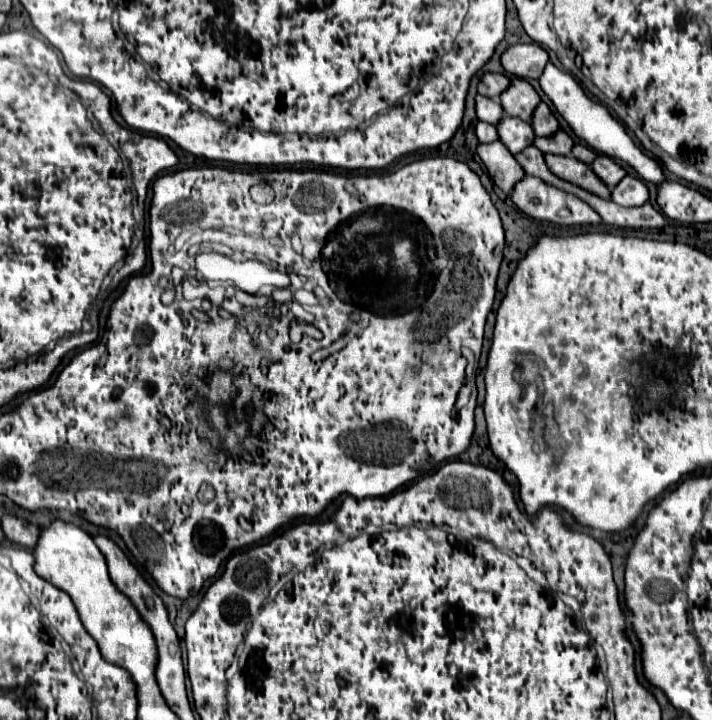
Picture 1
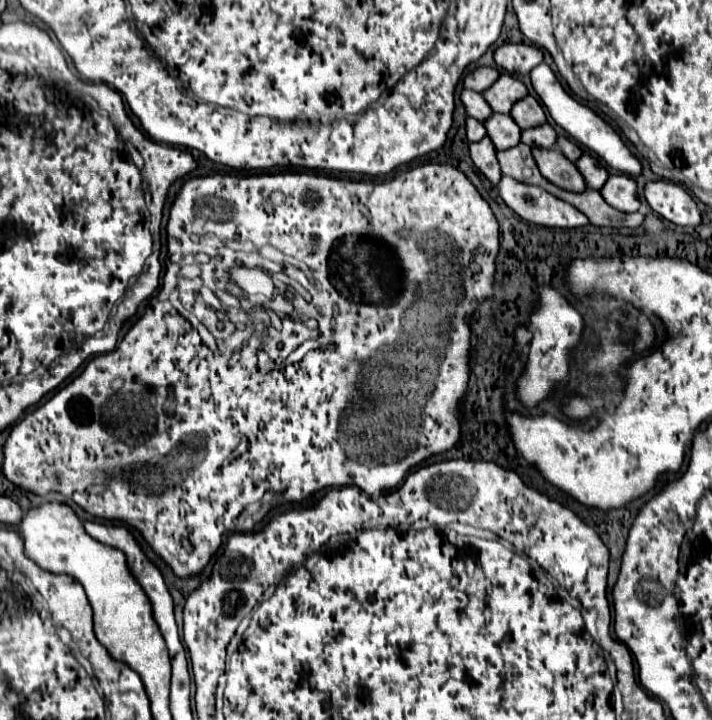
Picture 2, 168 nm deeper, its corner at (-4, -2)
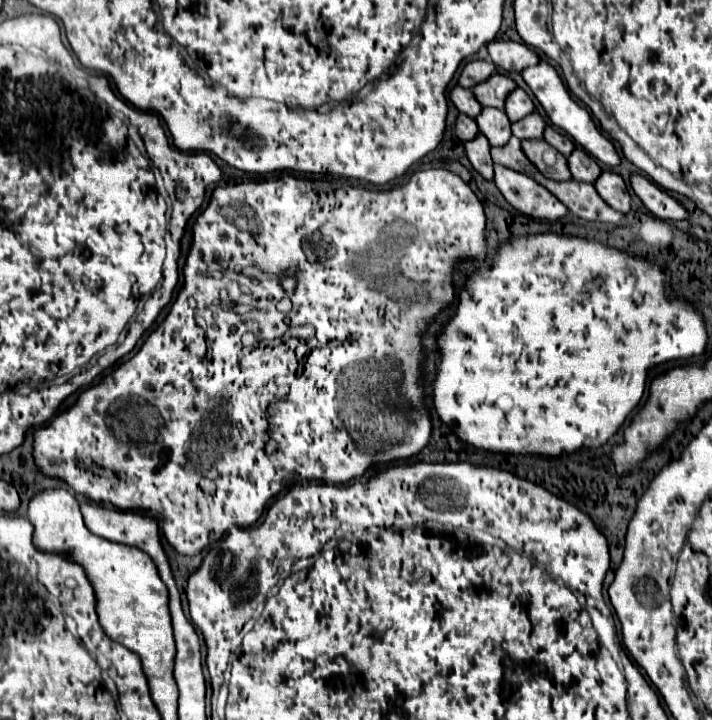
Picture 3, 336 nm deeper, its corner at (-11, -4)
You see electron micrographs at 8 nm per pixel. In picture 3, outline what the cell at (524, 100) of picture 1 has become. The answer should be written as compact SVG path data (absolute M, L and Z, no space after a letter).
M492 74L488 80L484 80L482 84L476 84L472 88L474 98L482 104L482 106L492 106L492 108L500 108L504 106L504 96L516 88L516 84L504 76L504 74Z

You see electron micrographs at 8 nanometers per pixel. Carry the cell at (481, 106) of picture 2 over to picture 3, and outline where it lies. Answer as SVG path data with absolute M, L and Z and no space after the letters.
M454 86L450 90L450 100L462 114L468 114L472 118L476 118L480 114L480 110L482 110L478 100L472 96L472 92L466 90L466 88L460 88L460 86Z

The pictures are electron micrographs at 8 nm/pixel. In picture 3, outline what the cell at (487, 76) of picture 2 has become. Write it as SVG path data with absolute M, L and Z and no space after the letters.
M472 60L462 68L458 84L462 88L472 88L474 84L480 84L488 76L492 76L492 72L496 72L496 66L492 62L488 62L488 60Z

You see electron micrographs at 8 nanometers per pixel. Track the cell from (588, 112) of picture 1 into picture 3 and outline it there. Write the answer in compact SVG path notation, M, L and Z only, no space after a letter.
M542 60L542 62L538 62L536 66L524 68L524 70L520 72L520 76L524 78L524 82L528 84L528 88L532 90L532 94L536 96L536 100L540 102L540 106L544 108L544 112L548 114L548 118L552 120L552 124L554 124L556 128L564 130L574 142L578 142L588 154L592 154L592 156L594 156L596 160L600 160L602 164L606 164L606 166L618 166L618 164L620 164L620 156L618 156L618 152L614 150L614 144L612 144L602 132L598 132L598 126L596 126L596 122L592 120L590 112L588 112L586 108L582 108L578 102L572 100L568 88L566 88L564 82L560 80L560 76L558 76L558 72L556 72L556 68L554 68L552 64L548 64L548 62Z

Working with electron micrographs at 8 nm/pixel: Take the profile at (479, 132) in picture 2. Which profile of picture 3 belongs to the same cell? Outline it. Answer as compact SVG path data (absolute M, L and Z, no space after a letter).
M458 114L454 132L456 132L456 136L458 136L460 140L472 140L472 136L476 136L476 132L478 132L474 118L470 118L470 116L466 116L466 114Z

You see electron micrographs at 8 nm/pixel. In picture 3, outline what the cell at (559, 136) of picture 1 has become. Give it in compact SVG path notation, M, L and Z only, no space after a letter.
M532 112L512 124L512 134L520 140L532 140L532 138L542 138L544 128L546 128L546 124L544 124L542 116L538 112Z

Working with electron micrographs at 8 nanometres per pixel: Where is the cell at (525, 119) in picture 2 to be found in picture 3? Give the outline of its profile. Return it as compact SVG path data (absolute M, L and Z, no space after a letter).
M514 88L506 96L504 112L506 112L506 116L508 116L510 122L516 122L516 120L522 120L526 114L534 112L534 104L532 104L530 96L522 88Z

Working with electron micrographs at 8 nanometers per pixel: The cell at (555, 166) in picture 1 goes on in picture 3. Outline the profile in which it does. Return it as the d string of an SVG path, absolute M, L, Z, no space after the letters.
M522 140L522 152L526 158L552 180L570 180L570 170L566 158L544 140Z

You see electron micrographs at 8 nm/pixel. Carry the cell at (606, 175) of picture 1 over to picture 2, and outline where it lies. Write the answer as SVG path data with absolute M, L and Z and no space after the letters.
M583 154L579 160L577 160L577 168L579 172L583 174L585 182L589 188L595 188L595 190L601 190L605 186L605 182L609 180L609 172L607 168L601 166L601 162L597 158L593 158L591 154Z

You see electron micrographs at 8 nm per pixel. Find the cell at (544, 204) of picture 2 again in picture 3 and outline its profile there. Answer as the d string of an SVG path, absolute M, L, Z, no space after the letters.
M494 164L494 182L516 210L532 218L556 220L568 214L564 204L560 204L560 200L556 200L542 184L536 184L528 174Z

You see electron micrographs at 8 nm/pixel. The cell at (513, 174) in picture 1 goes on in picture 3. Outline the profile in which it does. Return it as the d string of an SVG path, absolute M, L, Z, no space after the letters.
M476 134L472 140L464 142L464 152L466 152L470 164L474 166L474 170L478 174L482 174L486 180L492 180L494 172L492 172L492 158L488 156L490 144L488 144L486 136L484 134Z

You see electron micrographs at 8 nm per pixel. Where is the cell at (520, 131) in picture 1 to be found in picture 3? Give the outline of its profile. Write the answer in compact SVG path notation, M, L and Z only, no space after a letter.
M486 106L486 108L482 108L480 116L476 116L474 120L478 124L478 130L488 138L490 146L504 146L508 142L508 138L512 136L510 120L498 108Z

